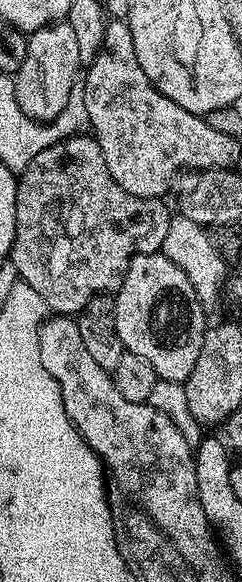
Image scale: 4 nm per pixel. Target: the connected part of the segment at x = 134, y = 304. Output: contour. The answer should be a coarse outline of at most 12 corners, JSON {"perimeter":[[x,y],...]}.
{"perimeter":[[132,257],[113,299],[125,350],[183,384],[208,328],[184,269]]}

